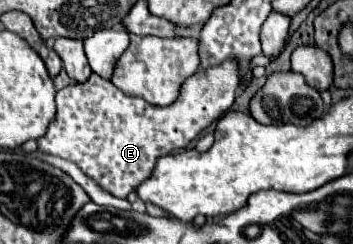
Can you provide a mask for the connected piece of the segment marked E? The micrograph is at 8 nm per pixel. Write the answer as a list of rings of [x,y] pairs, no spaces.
[[[222,63],[220,67],[212,67],[208,75],[194,73],[182,83],[178,99],[174,103],[166,107],[156,107],[144,103],[144,99],[132,99],[124,95],[108,79],[100,77],[98,73],[92,73],[88,81],[66,85],[56,93],[58,111],[46,135],[38,139],[38,151],[76,163],[82,169],[82,173],[96,181],[104,191],[108,191],[114,197],[126,199],[128,193],[136,187],[136,183],[142,183],[152,173],[152,167],[160,155],[168,155],[172,151],[188,147],[190,141],[198,139],[220,115],[224,115],[236,99],[236,89],[236,67],[232,67],[232,63]]]

